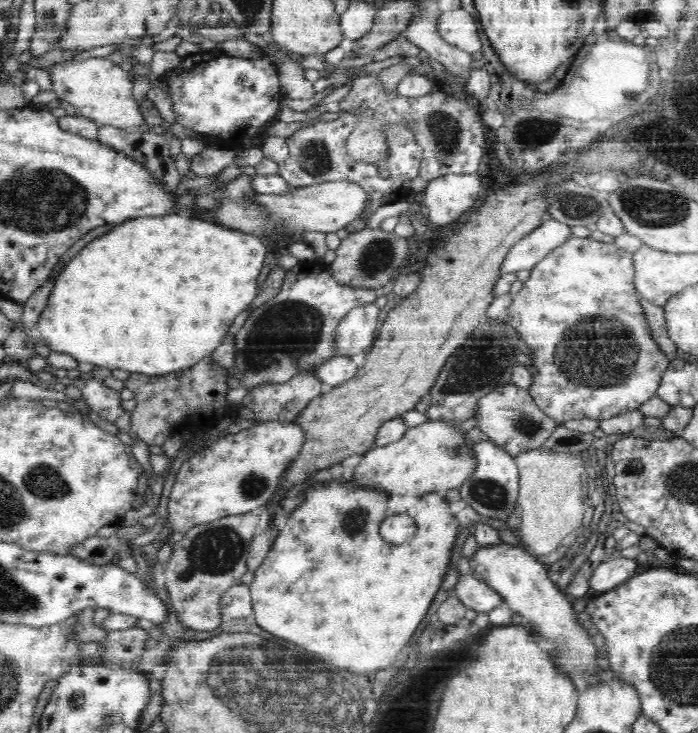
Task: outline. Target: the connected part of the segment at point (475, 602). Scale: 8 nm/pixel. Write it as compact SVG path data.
M471 575L462 576L454 588L455 594L467 608L472 608L481 613L488 613L493 608L507 605L504 597L486 582L476 579Z

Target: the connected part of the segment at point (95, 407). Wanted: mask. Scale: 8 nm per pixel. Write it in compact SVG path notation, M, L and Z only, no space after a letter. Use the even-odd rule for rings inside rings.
M79 376L73 380L73 383L81 390L82 397L90 406L90 410L114 423L123 410L120 405L120 391L109 388L100 379L87 380Z

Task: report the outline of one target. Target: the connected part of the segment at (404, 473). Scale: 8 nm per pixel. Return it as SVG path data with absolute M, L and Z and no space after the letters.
M428 419L410 427L402 439L363 454L353 478L398 494L424 494L430 490L444 493L458 488L479 466L476 444L468 432L462 432L460 425L456 419Z

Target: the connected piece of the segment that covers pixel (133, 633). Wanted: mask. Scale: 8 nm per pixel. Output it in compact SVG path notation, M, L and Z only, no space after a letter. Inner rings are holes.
M140 626L130 628L112 628L101 644L105 647L103 657L111 664L130 665L142 660L149 631Z

